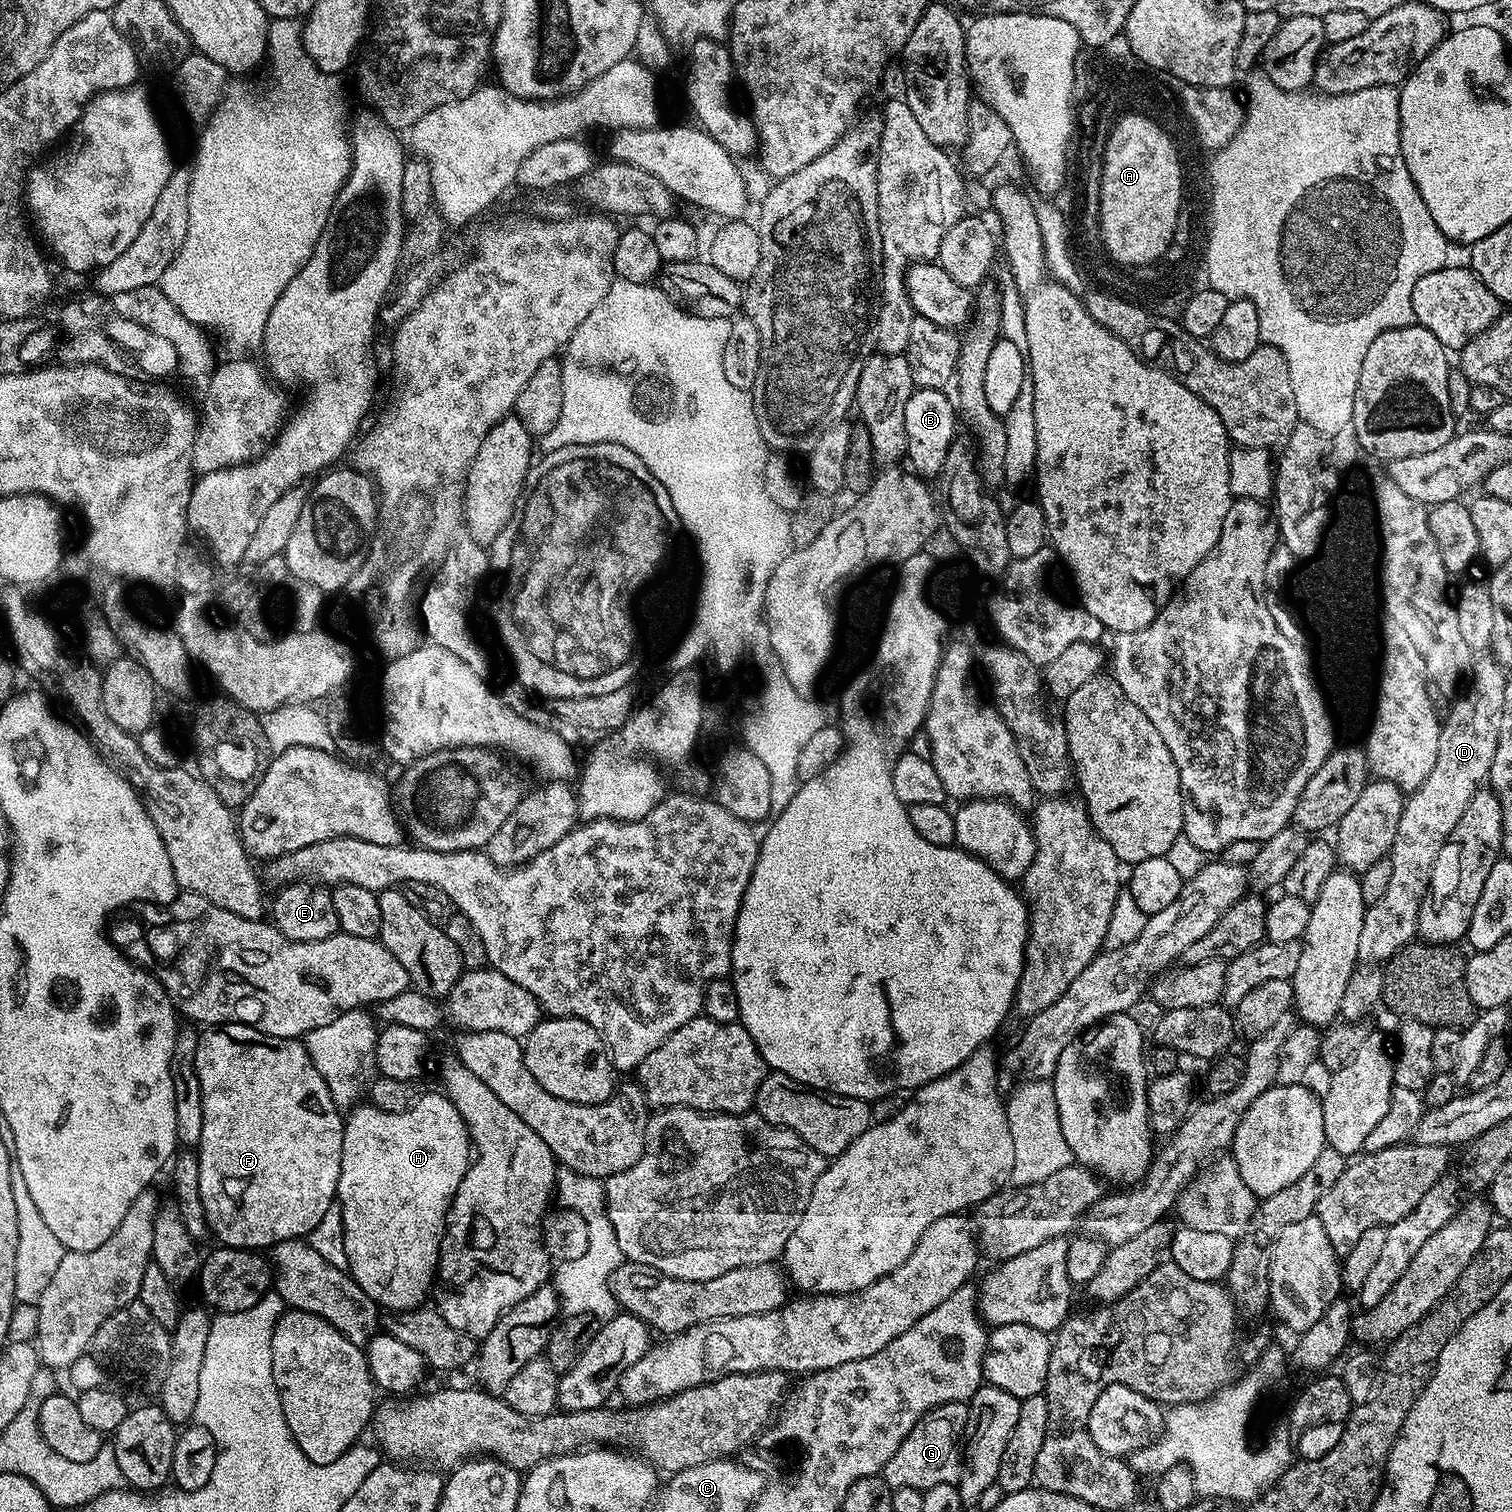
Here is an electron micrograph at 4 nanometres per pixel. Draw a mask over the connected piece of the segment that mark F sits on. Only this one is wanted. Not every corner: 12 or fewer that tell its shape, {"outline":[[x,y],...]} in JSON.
{"outline":[[208,1026],[201,1198],[224,1246],[307,1237],[345,1117],[303,1043]]}

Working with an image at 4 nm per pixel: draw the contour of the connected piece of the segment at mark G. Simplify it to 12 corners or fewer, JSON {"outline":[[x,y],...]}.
{"outline":[[967,1403],[930,1410],[882,1473],[892,1489],[959,1485]]}

